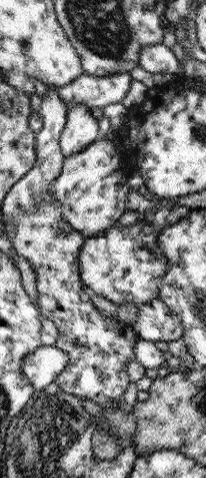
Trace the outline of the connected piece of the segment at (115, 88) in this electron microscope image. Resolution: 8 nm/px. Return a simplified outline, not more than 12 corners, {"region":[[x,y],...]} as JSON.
{"region":[[128,72],[80,74],[56,90],[68,107],[120,103]]}

